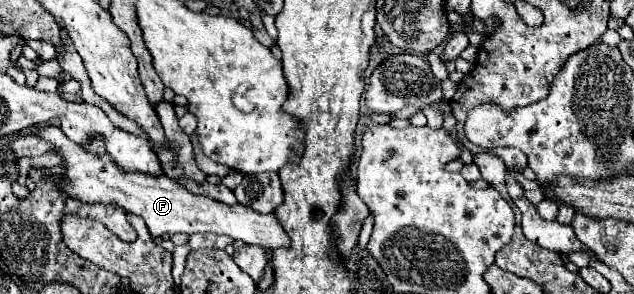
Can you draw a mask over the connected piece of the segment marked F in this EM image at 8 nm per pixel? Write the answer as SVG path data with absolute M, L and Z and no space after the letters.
M55 125L39 127L37 135L49 143L55 145L57 153L63 157L65 163L65 181L69 185L61 185L61 189L87 203L115 203L123 207L127 213L135 213L145 219L147 229L151 235L171 235L171 233L219 233L229 235L237 241L243 241L247 245L259 245L269 251L277 247L289 247L289 237L281 223L277 221L275 213L259 215L253 209L247 209L245 205L225 205L219 201L213 201L205 195L193 195L183 185L167 179L167 177L151 177L145 173L127 173L111 161L111 155L93 155L81 149L77 143L73 143L63 131Z

